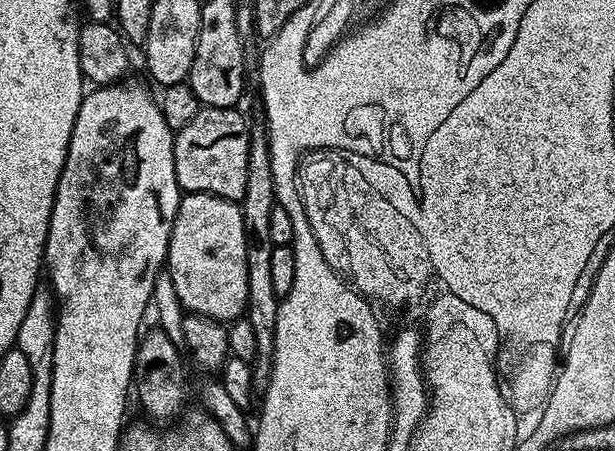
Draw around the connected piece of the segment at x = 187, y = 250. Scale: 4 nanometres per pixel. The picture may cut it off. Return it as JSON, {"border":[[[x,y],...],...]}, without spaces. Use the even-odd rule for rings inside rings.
{"border":[[[186,193],[181,199],[169,241],[167,271],[179,300],[190,314],[202,314],[223,323],[236,322],[247,304],[247,240],[241,207],[214,194]]]}

